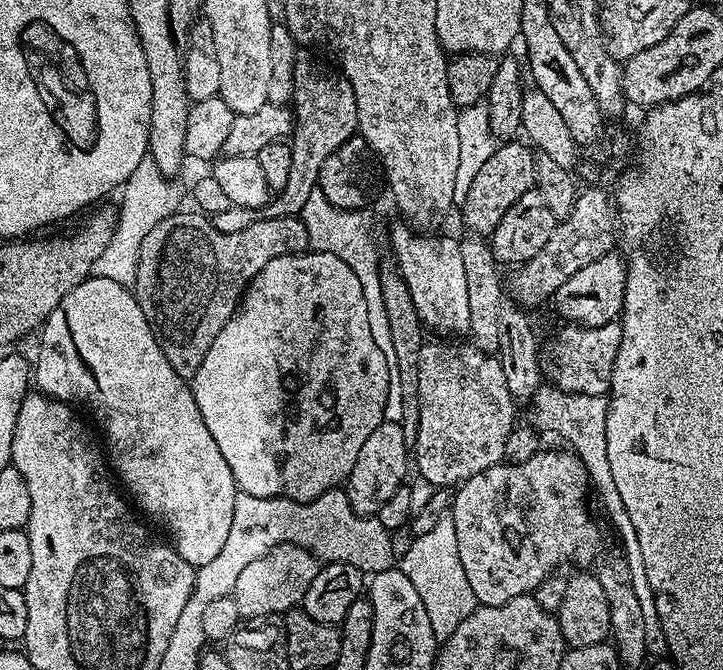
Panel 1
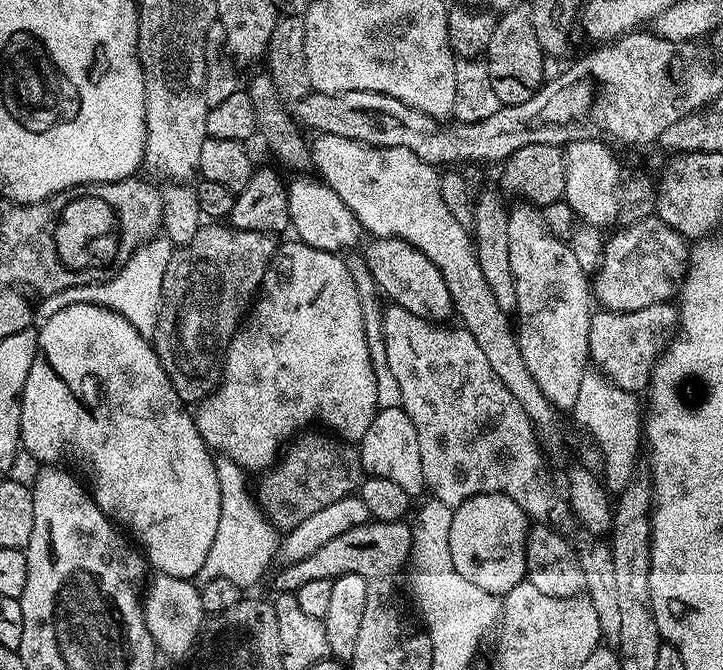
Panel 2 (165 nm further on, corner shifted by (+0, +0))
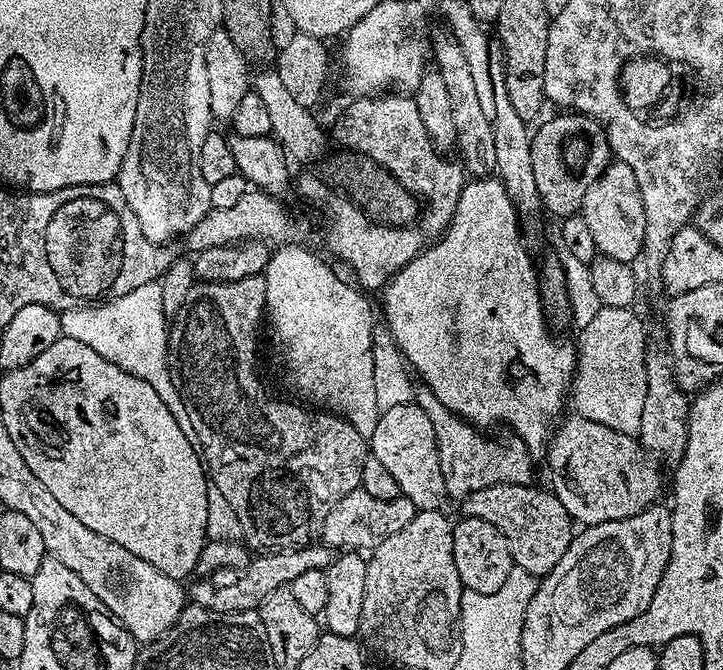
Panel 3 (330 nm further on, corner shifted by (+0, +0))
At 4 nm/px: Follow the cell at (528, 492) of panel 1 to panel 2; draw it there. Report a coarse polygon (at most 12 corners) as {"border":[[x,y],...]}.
{"border":[[506,494],[466,498],[454,570],[507,596],[528,574],[530,517]]}

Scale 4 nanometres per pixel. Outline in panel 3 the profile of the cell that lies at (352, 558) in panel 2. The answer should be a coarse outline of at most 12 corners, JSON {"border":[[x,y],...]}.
{"border":[[323,542],[256,554],[239,572],[187,585],[206,610],[250,612],[305,570],[327,569]]}

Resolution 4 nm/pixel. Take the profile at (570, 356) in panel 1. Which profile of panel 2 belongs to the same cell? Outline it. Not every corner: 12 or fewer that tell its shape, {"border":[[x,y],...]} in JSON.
{"border":[[678,308],[596,310],[591,363],[643,393],[678,328]]}

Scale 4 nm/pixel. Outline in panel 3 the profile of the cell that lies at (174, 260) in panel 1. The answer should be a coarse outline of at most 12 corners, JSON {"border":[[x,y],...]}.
{"border":[[263,275],[193,284],[170,378],[252,550],[305,548],[366,437],[256,373]]}

